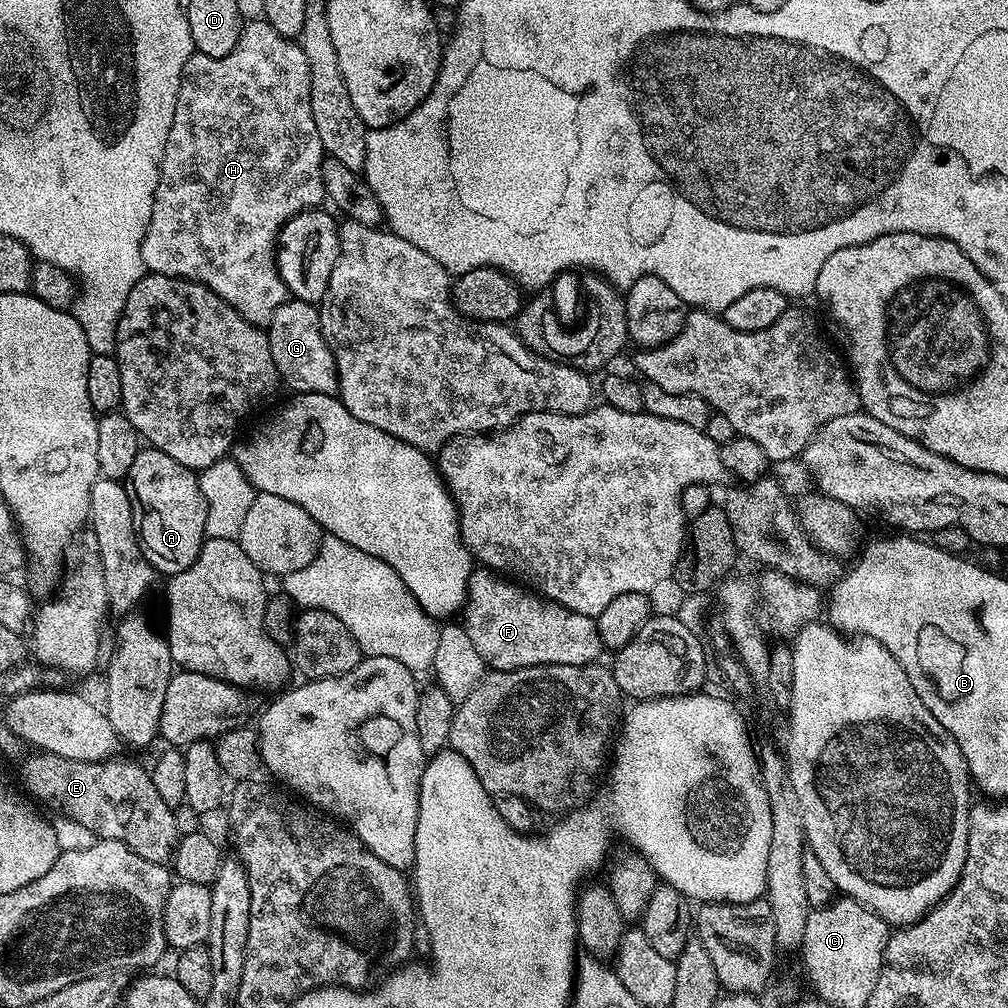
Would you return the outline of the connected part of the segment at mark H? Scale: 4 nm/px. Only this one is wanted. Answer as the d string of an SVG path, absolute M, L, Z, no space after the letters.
M263 18L252 20L249 24L247 21L241 27L238 42L234 50L230 50L230 54L222 58L194 54L189 58L184 73L180 75L180 93L176 99L170 138L166 138L166 150L162 154L154 210L142 242L142 258L145 269L149 273L157 272L163 276L177 276L183 280L198 282L214 290L218 298L230 302L230 306L234 306L234 310L238 310L238 314L242 314L246 322L261 326L267 326L271 322L278 306L282 306L290 298L288 288L282 282L276 265L278 234L287 220L294 218L300 212L308 211L309 208L323 205L326 200L322 182L322 161L325 160L326 153L318 138L318 130L314 127L314 114L310 114L311 85L310 66L299 43L295 39L278 34L278 30L274 30L274 26L270 26Z

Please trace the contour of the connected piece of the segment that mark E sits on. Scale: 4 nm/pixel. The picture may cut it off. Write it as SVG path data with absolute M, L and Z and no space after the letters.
M42 751L32 755L36 756L26 757L20 768L19 783L22 788L24 783L23 791L37 805L45 804L60 812L56 814L63 819L86 826L86 830L101 840L122 842L134 850L134 854L155 864L164 864L171 857L178 839L174 809L162 802L151 771L145 765L143 768L132 760L121 758L78 762Z

